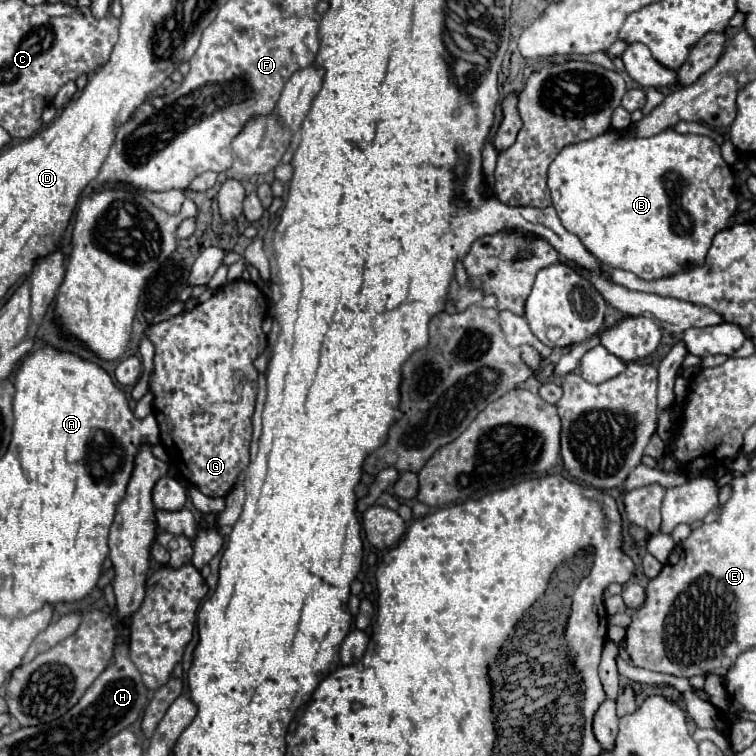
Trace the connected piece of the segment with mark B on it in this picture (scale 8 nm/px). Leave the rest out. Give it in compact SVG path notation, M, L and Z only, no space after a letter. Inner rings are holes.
M666 129L654 137L646 137L646 139L636 139L636 137L618 137L616 131L608 131L606 135L600 135L596 139L590 139L590 141L584 141L584 143L574 143L574 145L568 145L564 147L558 157L552 161L550 169L548 169L548 189L552 193L552 205L562 221L562 225L574 233L582 245L600 261L600 263L606 263L610 267L618 267L618 269L626 269L626 271L632 271L636 277L640 279L646 279L646 281L654 281L654 279L662 279L662 277L670 277L670 275L678 275L682 271L686 271L688 265L704 265L706 263L706 255L708 255L708 249L712 247L712 239L716 233L720 233L730 215L736 211L738 207L738 191L734 189L736 187L736 175L734 171L730 169L730 165L726 165L726 161L722 159L722 153L720 153L720 147L710 139L710 137L704 137L704 135L680 135L676 133L674 129ZM716 175L716 191L712 189L710 185L710 177Z

